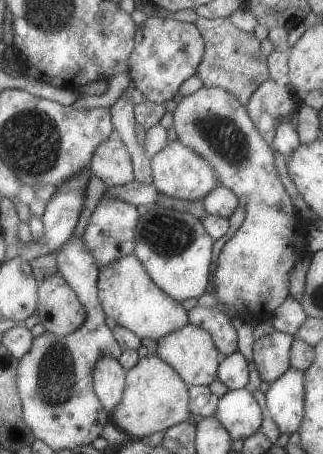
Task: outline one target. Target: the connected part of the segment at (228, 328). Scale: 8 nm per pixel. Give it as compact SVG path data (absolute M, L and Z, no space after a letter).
M196 306L188 312L192 325L202 327L214 339L214 345L223 357L238 352L238 336L233 320L224 312L212 311L212 307Z

